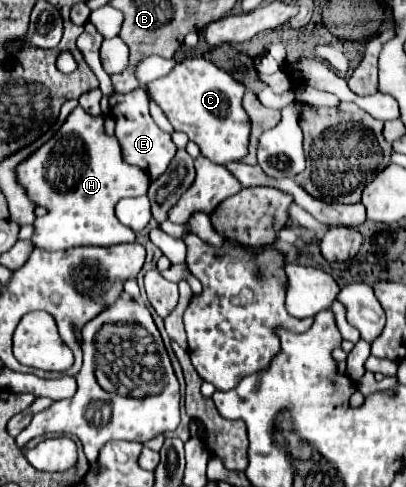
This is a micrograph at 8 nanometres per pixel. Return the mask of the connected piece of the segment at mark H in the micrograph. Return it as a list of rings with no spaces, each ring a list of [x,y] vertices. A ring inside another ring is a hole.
[[[80,106],[74,112],[70,112],[62,128],[40,150],[36,150],[26,162],[18,166],[18,180],[38,206],[46,206],[50,210],[48,216],[36,218],[34,222],[36,232],[32,236],[32,242],[36,244],[36,248],[68,250],[76,246],[114,246],[136,240],[134,230],[120,224],[120,220],[114,214],[114,208],[118,200],[126,196],[144,196],[148,192],[150,178],[136,166],[126,166],[122,162],[118,140],[104,132],[104,114],[90,116]]]

